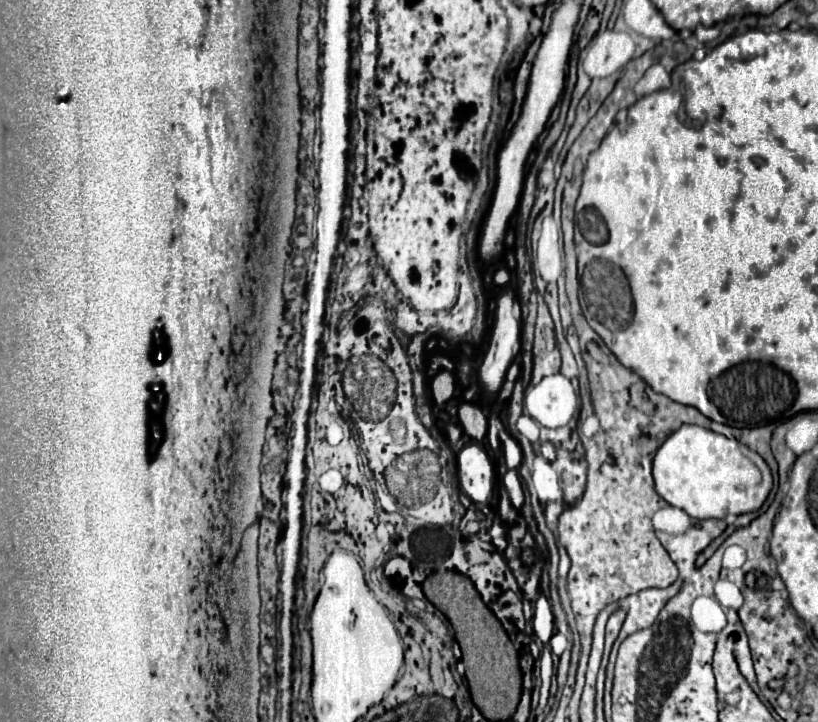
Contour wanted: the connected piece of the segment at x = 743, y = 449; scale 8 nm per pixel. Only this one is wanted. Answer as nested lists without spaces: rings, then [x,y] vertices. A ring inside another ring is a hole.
[[[684,424],[668,436],[654,456],[652,474],[656,492],[670,506],[682,508],[688,516],[698,520],[754,512],[764,504],[772,488],[770,468],[758,454],[738,440],[694,424]]]

